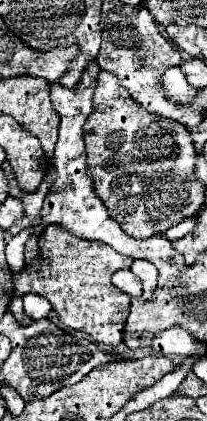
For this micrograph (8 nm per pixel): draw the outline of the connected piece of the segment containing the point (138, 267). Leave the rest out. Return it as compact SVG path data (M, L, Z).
M136 259L136 261L132 263L130 271L136 273L136 275L142 279L142 283L144 283L144 297L148 299L148 297L152 295L154 287L156 287L156 277L158 277L156 267L154 267L150 261L146 261L146 259Z

